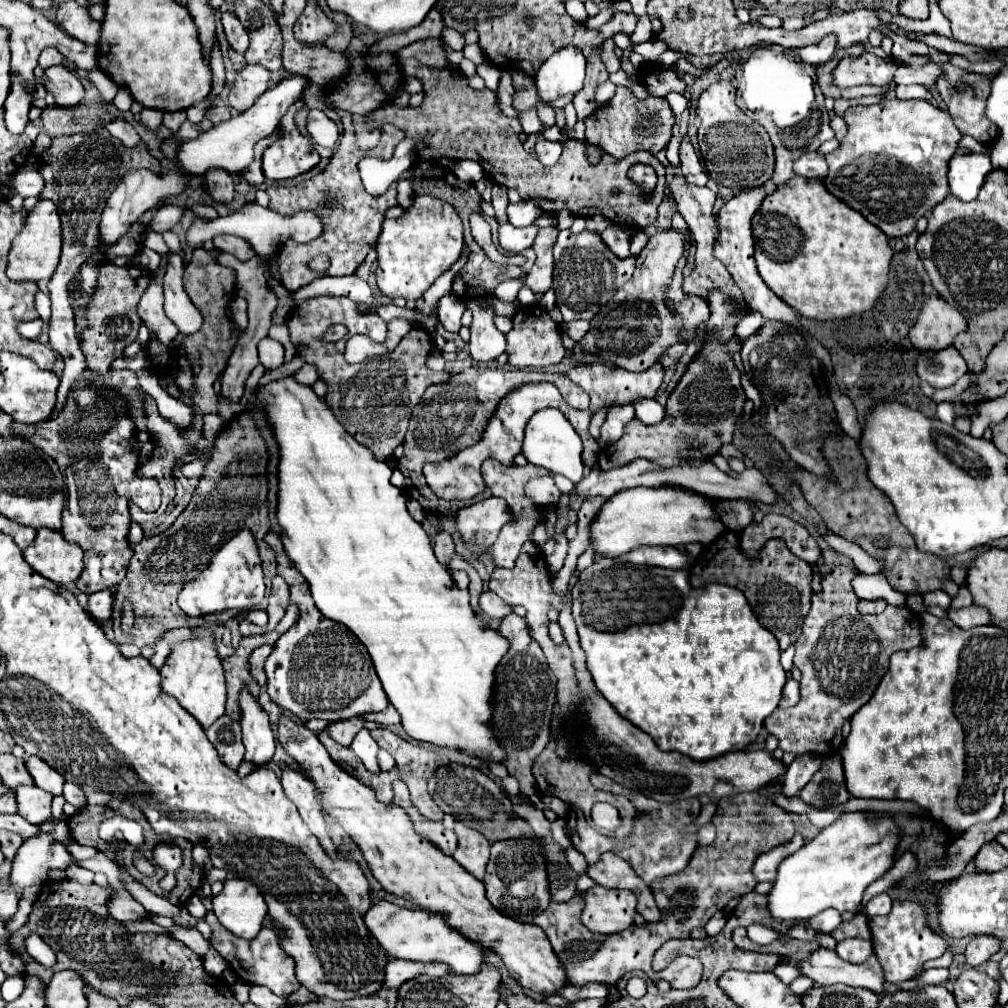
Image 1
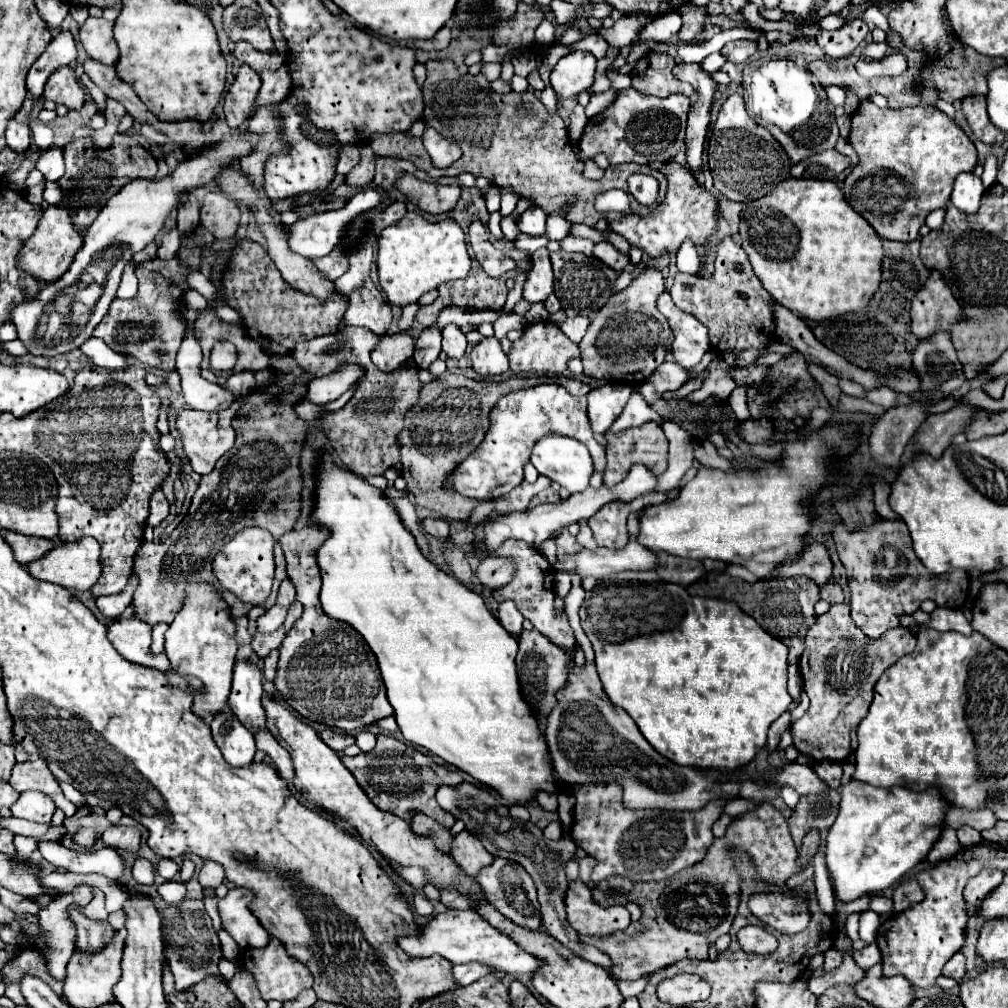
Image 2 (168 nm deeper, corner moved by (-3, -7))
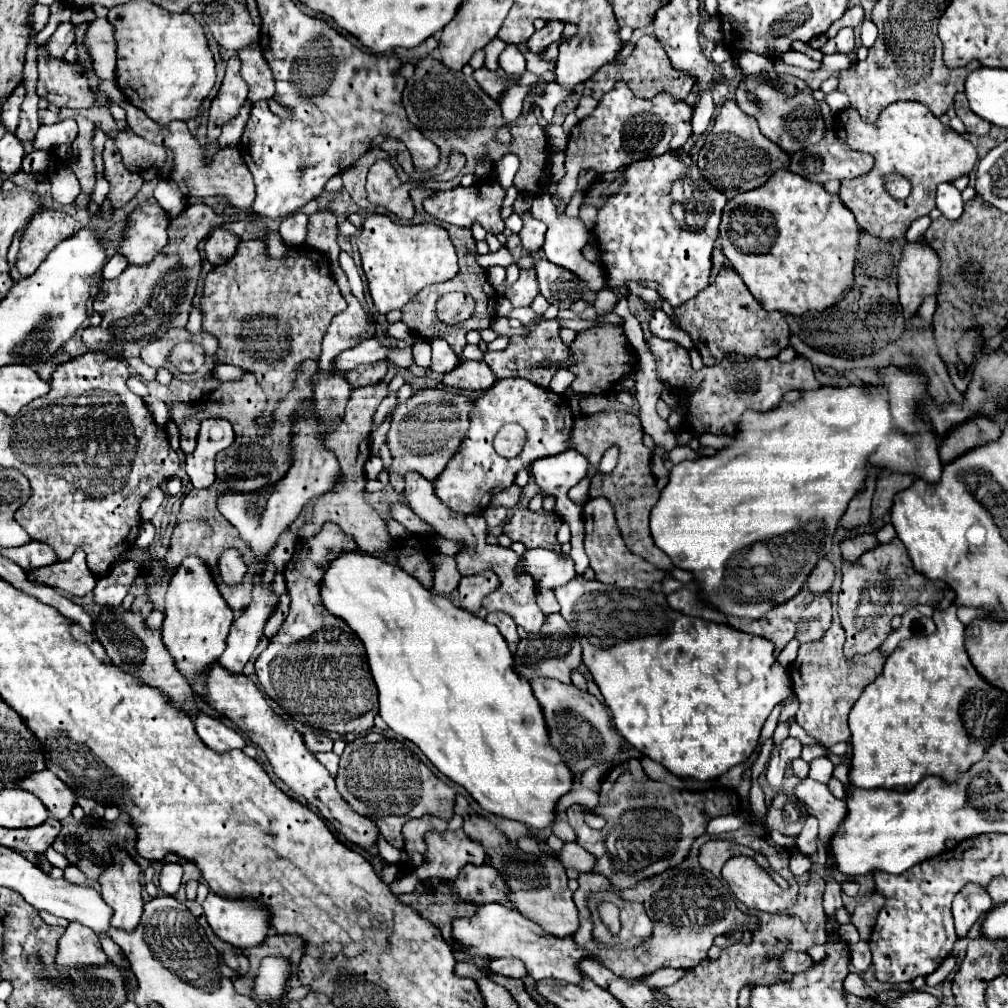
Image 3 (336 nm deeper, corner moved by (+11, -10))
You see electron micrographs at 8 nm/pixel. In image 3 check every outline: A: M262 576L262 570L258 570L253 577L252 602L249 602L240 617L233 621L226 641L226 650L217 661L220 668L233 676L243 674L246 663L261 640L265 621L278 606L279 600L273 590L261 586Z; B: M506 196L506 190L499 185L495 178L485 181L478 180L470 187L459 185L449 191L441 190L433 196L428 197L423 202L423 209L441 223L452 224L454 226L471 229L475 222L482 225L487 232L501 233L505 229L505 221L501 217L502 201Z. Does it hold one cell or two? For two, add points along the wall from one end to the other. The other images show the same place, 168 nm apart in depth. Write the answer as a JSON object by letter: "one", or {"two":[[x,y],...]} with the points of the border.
{"A":"one","B":"one"}

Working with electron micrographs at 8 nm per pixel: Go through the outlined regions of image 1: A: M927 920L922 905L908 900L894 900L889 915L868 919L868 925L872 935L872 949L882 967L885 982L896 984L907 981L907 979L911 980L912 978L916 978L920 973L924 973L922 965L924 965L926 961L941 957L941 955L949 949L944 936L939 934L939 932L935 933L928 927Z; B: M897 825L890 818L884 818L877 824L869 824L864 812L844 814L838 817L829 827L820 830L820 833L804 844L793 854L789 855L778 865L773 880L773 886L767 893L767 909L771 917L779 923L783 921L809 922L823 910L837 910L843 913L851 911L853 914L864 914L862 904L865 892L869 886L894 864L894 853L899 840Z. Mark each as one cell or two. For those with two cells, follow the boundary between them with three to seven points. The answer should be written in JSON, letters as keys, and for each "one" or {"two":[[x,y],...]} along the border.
{"A":"one","B":"one"}

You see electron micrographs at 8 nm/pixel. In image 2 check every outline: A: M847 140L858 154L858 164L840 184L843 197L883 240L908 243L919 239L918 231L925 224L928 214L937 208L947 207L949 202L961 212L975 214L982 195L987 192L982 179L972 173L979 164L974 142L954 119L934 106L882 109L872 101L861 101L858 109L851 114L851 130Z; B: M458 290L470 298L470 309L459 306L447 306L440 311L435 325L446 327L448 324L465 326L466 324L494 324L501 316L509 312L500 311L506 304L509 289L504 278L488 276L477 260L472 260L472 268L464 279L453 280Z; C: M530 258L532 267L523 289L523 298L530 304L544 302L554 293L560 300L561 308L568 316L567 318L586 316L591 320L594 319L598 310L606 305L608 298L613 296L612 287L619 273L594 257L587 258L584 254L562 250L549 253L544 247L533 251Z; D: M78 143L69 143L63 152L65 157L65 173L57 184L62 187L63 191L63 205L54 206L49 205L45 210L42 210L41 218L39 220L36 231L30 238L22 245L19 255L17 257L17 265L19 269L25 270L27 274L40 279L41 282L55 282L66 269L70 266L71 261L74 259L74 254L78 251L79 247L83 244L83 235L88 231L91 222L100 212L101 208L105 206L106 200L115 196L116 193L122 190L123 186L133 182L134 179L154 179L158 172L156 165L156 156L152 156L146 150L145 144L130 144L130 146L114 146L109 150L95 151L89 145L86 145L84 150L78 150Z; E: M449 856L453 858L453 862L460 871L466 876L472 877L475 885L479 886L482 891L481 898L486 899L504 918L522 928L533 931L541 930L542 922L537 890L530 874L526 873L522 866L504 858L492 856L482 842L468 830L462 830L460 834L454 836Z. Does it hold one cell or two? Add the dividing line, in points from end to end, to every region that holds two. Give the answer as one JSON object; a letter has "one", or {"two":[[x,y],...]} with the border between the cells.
{"A":{"two":[[971,173],[961,172],[954,179],[949,197],[950,201]]},"B":{"two":[[470,309],[493,309],[499,311]]},"C":{"two":[[549,253],[548,257],[553,276],[553,292]]},"D":{"two":[[63,205],[69,213],[73,225],[82,235]]},"E":{"two":[[495,857],[489,865],[482,867],[472,877]]}}

